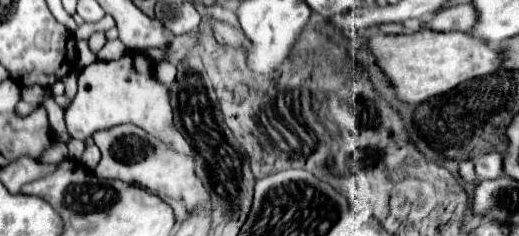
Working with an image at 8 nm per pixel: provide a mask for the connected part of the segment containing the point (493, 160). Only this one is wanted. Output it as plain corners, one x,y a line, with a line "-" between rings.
490,152
490,154
482,154
476,158
476,176
480,180
492,180
492,178
500,178
502,172
502,154
500,152

